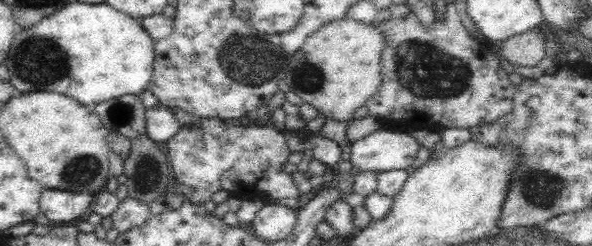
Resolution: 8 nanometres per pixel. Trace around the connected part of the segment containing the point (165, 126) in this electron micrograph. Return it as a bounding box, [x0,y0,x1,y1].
[145,104,182,146]

